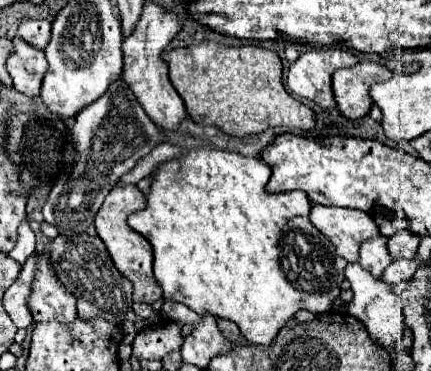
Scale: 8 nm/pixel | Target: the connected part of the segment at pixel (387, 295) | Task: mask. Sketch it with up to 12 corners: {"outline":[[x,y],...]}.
{"outline":[[359,263],[345,279],[361,319],[379,347],[395,347],[405,329],[397,293]]}

